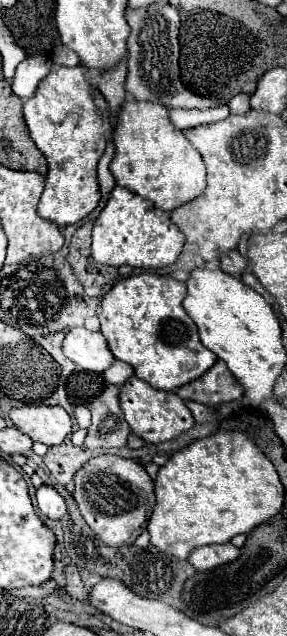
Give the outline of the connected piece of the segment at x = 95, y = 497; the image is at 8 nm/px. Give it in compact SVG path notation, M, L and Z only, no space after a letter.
M111 454L97 456L81 466L81 470L75 474L73 498L89 528L95 530L95 534L107 546L133 544L135 538L145 530L155 504L153 480L145 468L135 460Z

